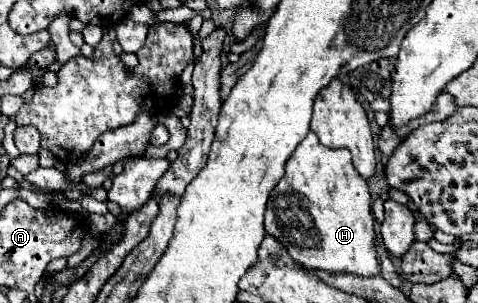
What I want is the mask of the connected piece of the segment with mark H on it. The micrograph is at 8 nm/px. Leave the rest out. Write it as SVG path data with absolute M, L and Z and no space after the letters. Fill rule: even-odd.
M309 131L309 135L299 143L295 153L285 163L285 175L271 191L267 211L265 211L265 229L269 235L277 237L289 251L295 263L313 269L325 271L329 275L351 273L359 277L375 277L381 275L379 255L377 255L377 233L375 233L375 217L371 211L371 195L365 179L359 179L351 163L351 153L347 149L329 149L319 143L317 135Z

